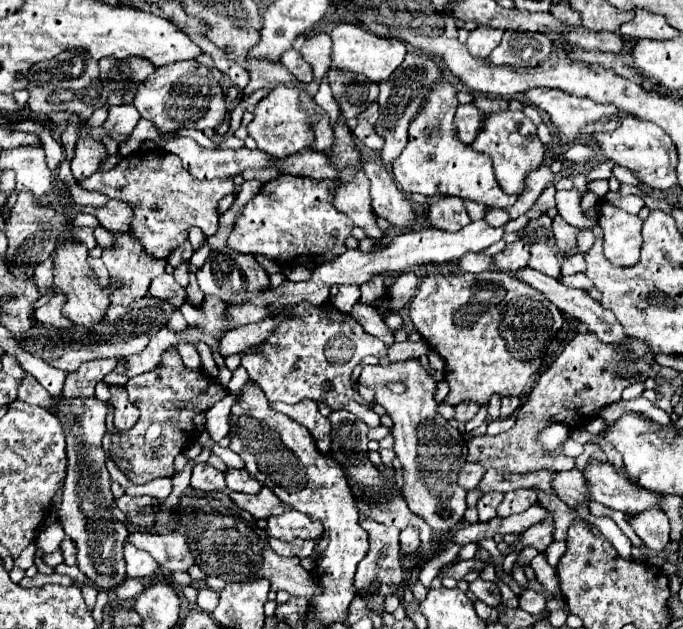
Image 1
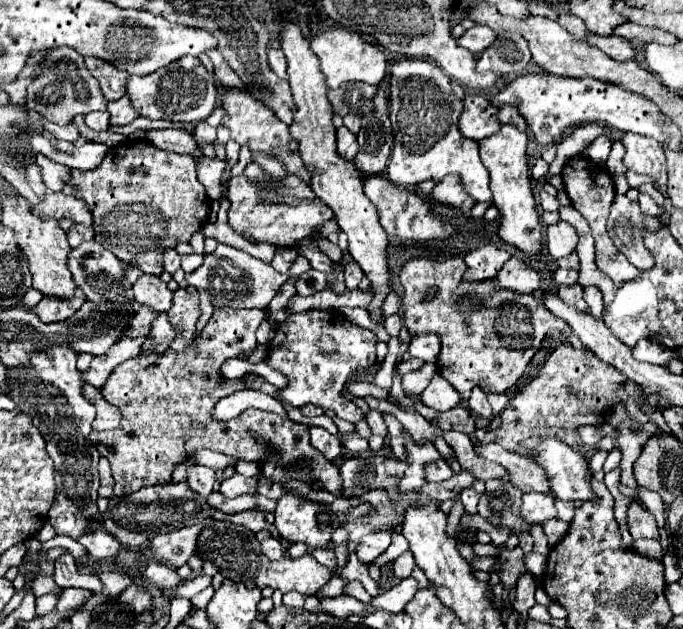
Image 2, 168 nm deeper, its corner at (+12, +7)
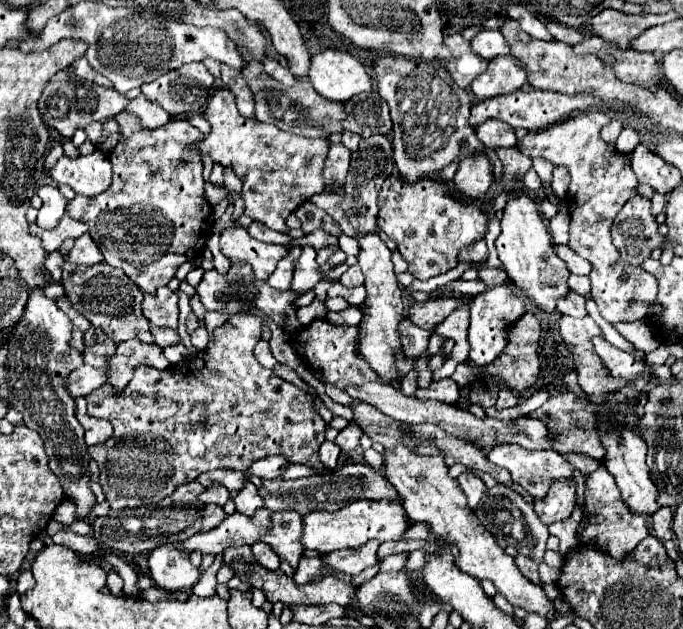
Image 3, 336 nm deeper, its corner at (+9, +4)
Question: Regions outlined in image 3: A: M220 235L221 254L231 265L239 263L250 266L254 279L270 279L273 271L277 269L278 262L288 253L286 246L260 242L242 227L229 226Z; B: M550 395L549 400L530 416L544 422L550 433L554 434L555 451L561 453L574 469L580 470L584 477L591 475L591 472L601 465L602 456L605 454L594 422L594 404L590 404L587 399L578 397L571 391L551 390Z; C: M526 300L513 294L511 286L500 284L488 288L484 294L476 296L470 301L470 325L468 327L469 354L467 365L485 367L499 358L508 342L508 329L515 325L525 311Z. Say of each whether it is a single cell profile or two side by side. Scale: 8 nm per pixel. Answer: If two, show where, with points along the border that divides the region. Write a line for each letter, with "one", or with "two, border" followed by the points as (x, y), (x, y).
A: one
B: two, border (562, 455), (569, 451), (575, 451), (594, 457), (600, 462)
C: one

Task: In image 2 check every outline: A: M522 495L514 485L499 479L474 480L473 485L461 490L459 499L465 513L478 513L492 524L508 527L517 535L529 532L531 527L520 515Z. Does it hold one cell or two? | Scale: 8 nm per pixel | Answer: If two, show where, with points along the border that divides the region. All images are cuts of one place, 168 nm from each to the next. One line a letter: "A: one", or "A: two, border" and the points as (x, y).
A: two, border (485, 482), (484, 492), (477, 502), (477, 512)

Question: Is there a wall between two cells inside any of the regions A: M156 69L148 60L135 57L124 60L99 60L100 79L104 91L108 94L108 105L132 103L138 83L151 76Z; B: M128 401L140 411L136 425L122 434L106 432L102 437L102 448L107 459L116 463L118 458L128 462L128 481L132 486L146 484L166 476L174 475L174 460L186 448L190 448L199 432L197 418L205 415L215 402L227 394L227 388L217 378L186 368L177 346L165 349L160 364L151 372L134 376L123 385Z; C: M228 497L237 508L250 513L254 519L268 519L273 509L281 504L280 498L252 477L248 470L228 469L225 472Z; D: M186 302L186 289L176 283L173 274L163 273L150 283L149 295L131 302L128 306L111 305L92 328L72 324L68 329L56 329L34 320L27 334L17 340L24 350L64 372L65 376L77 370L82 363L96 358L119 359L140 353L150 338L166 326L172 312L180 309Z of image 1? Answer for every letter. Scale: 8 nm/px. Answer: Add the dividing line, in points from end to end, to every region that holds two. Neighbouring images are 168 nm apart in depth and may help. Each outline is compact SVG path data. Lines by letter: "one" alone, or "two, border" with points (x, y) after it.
A: one
B: one
C: two, border (262, 486), (254, 494), (245, 494), (233, 490), (227, 491)
D: two, border (149, 295), (167, 300), (176, 309)

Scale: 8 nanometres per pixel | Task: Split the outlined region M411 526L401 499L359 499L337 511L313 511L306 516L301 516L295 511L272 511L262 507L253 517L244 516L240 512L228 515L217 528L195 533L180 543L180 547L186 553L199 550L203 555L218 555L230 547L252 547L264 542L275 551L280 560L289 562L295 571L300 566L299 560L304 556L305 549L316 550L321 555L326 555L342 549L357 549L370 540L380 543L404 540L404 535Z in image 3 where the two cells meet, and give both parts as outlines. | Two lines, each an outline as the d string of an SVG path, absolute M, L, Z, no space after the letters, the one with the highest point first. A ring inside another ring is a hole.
M359 499L337 511L313 511L303 517L304 530L302 534L303 545L307 550L316 550L321 555L330 554L342 549L357 549L370 540L380 543L404 540L404 535L412 526L409 517L403 508L401 499L370 500Z
M264 507L257 510L253 517L247 517L240 512L235 512L234 514L228 515L217 528L212 528L208 532L195 533L193 536L188 537L188 540L180 543L180 547L186 553L199 550L203 555L218 555L230 547L238 548L243 545L252 547L254 544L264 542L275 551L275 554L280 560L289 562L291 568L295 571L300 566L299 560L304 556L303 551L306 549L302 541L304 530L303 517L295 511L272 511Z

